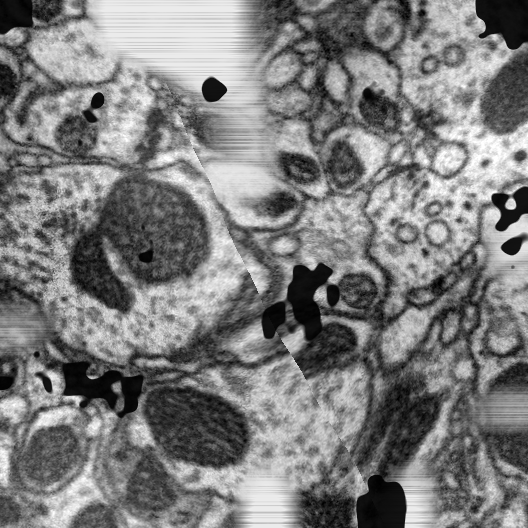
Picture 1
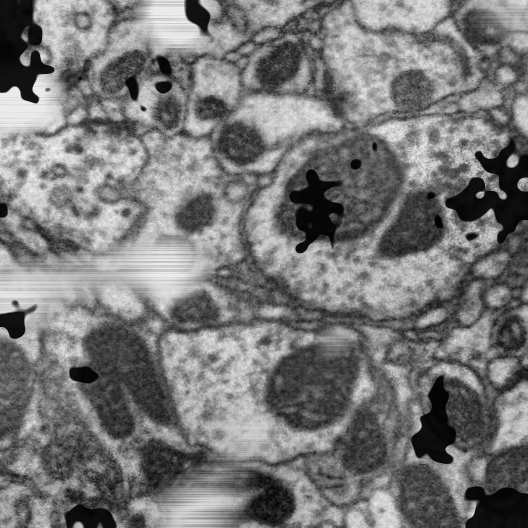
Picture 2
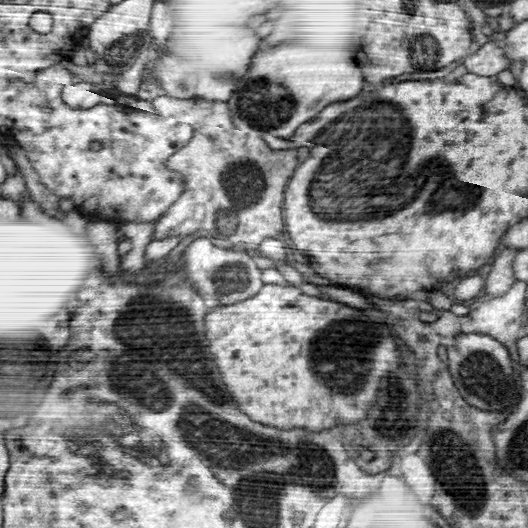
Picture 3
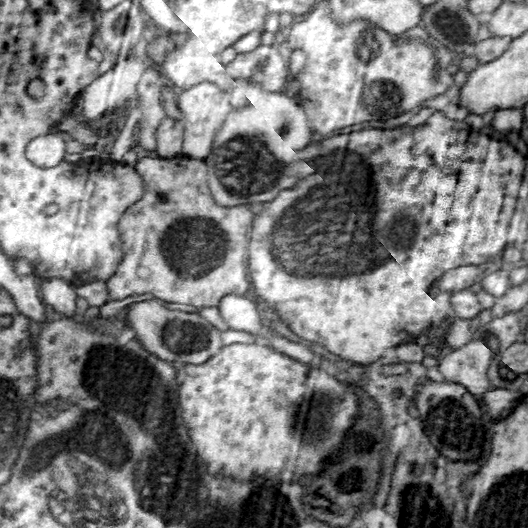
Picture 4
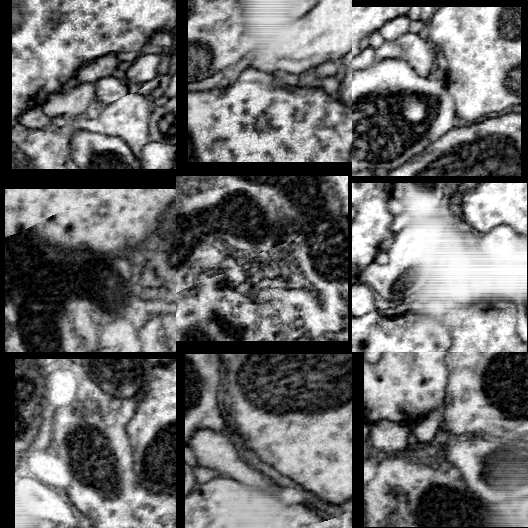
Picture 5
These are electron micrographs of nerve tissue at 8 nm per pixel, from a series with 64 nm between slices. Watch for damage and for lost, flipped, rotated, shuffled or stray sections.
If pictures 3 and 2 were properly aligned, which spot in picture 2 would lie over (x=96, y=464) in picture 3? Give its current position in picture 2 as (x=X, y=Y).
(x=67, y=491)

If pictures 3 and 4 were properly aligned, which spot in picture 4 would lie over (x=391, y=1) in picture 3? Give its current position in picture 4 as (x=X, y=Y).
(x=344, y=50)

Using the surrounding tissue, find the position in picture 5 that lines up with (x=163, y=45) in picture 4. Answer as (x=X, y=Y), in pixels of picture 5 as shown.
(x=467, y=191)

